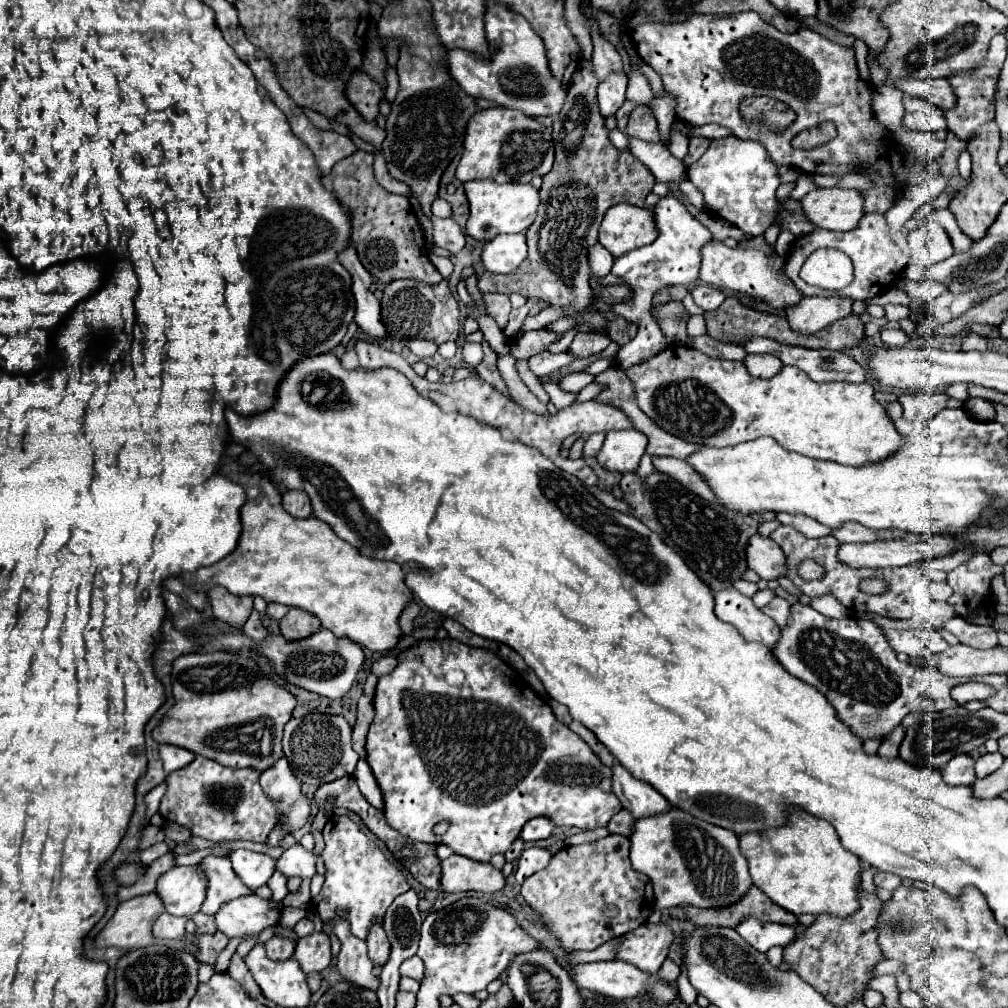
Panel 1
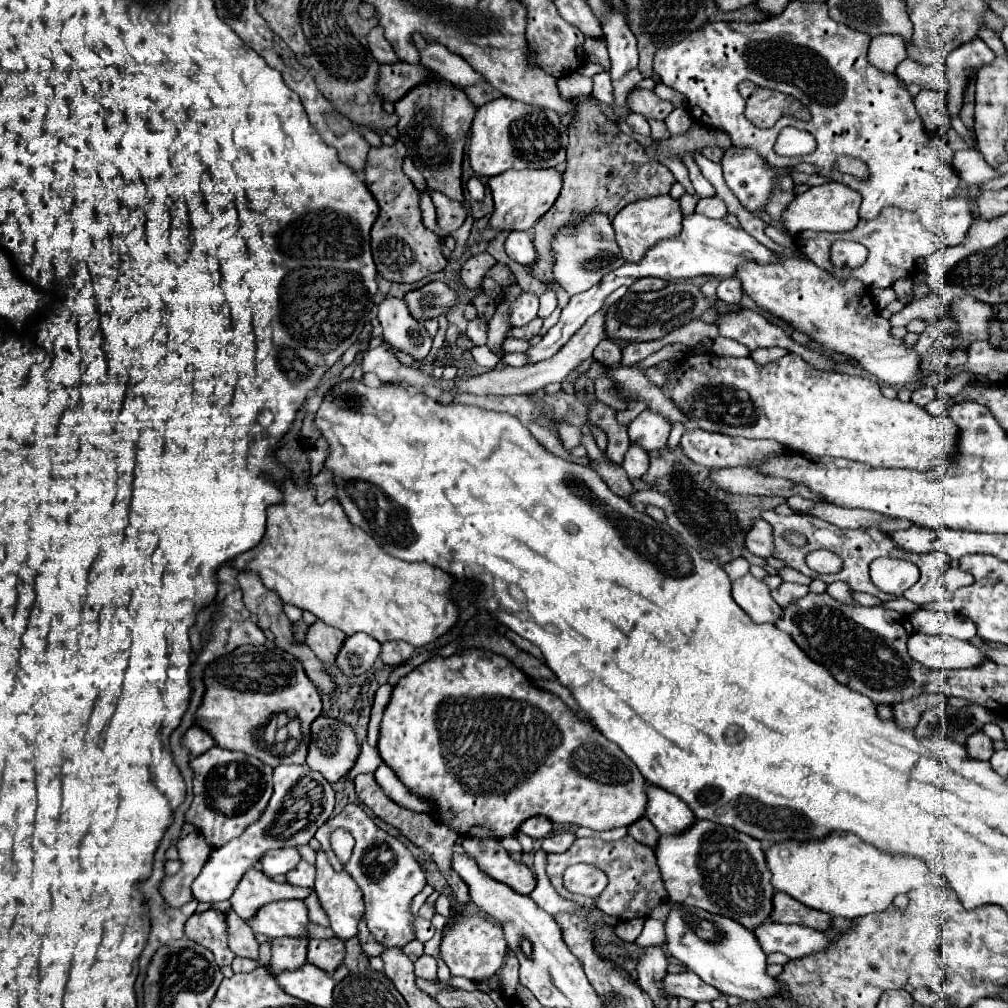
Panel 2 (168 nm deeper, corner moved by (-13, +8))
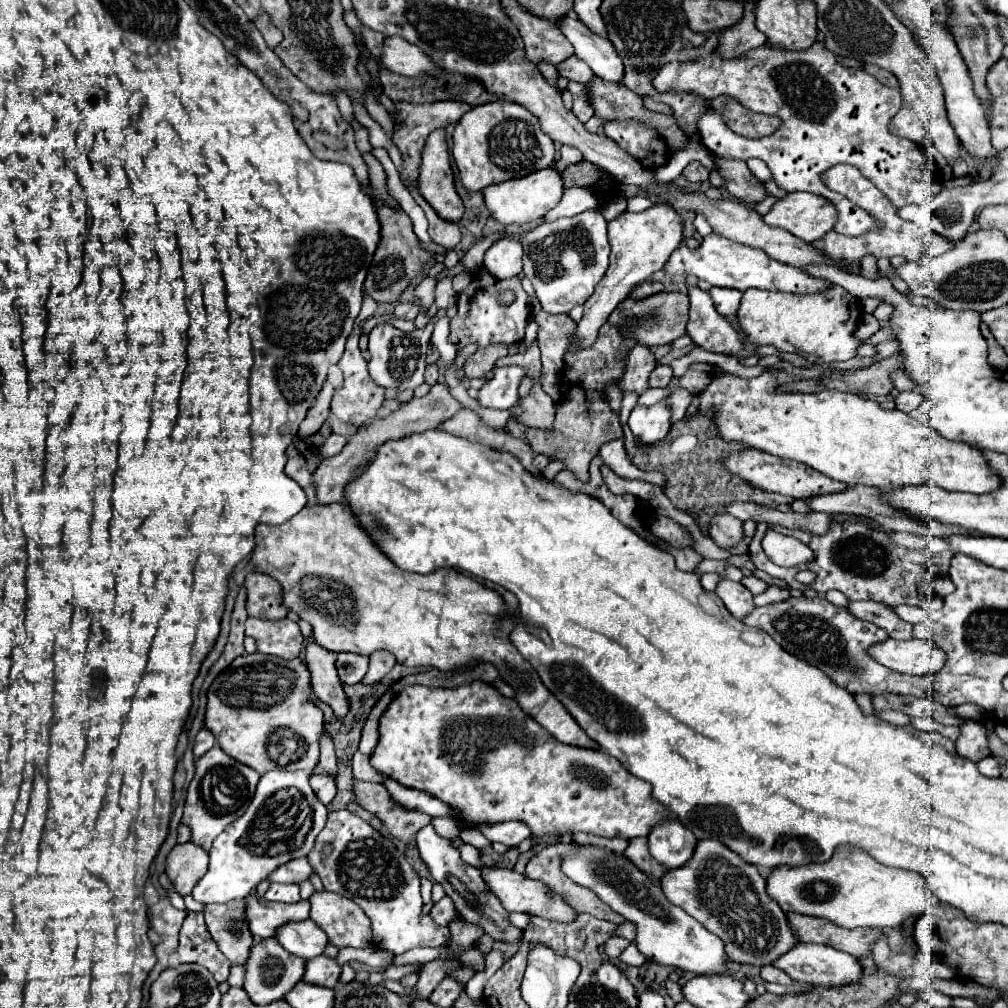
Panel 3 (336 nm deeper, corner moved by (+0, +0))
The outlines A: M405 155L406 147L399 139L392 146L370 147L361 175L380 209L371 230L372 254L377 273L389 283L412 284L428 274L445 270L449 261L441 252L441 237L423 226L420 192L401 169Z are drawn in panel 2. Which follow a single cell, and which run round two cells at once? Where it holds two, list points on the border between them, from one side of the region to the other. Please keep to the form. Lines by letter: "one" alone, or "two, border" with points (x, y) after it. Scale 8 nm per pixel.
A: one

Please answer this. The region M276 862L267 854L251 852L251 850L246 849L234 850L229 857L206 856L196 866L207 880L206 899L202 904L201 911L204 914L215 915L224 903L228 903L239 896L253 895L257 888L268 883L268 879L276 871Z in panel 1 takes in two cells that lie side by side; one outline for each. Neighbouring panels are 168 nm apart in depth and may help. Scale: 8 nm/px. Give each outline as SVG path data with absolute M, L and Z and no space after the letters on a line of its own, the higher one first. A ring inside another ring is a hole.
M234 850L230 853L229 860L236 876L252 893L267 884L276 871L277 861L274 858L251 850Z
M206 856L196 867L207 880L206 899L201 907L204 914L215 915L224 903L239 896L253 895L232 870L229 857Z

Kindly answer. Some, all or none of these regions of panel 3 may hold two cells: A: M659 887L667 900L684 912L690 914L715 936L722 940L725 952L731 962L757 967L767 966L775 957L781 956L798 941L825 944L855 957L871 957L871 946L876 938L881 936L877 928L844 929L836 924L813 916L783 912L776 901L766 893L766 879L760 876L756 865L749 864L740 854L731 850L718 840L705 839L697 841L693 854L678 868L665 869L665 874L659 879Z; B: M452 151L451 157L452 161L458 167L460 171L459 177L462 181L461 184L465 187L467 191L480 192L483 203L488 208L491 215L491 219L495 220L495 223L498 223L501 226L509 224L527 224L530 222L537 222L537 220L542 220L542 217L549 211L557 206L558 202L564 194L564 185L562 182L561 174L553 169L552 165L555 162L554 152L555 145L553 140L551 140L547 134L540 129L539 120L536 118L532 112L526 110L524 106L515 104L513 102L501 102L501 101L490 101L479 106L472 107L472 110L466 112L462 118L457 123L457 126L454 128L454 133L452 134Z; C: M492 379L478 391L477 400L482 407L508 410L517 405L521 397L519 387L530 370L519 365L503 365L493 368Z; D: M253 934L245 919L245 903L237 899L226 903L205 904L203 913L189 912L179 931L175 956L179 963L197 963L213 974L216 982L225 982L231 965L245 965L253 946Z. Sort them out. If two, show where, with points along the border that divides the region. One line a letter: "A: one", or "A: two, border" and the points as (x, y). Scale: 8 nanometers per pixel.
A: two, border (785, 913), (784, 918), (792, 934), (798, 940)
B: two, border (551, 167), (544, 167), (521, 177), (511, 177), (497, 183), (492, 183), (480, 192)
C: one
D: two, border (203, 913), (207, 931), (219, 951), (231, 964)

